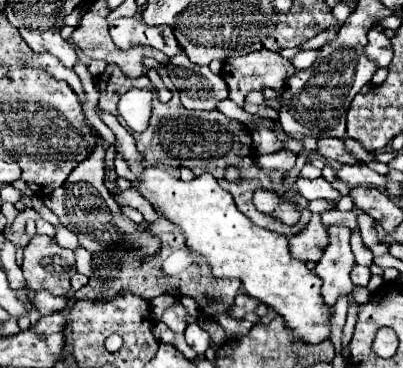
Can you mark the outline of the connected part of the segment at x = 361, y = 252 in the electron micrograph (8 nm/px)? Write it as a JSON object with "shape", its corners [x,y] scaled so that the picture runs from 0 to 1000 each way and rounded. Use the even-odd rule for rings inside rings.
{"shape":[[[878,633],[873,649],[868,649],[868,666],[873,666],[873,682],[878,682],[878,698],[883,698],[883,715],[893,720],[923,720],[923,682],[898,660],[898,644],[893,633]]]}

